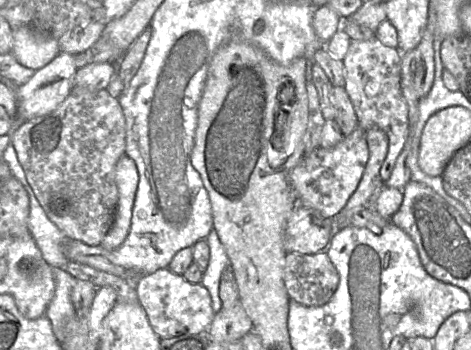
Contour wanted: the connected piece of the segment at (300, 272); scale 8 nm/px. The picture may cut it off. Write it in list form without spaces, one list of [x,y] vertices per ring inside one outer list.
[[[325,251],[285,255],[283,282],[289,299],[304,306],[327,303],[339,284],[339,274]]]

